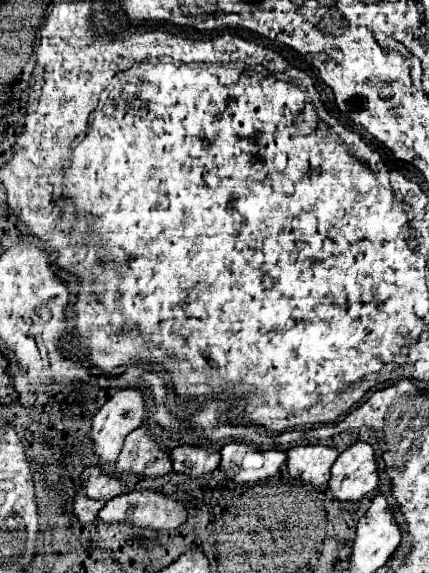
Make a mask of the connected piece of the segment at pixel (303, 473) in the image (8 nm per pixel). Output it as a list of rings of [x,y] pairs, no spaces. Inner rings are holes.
[[[298,445],[288,451],[288,473],[292,479],[312,483],[316,487],[330,481],[330,467],[338,459],[338,451],[328,445]]]

